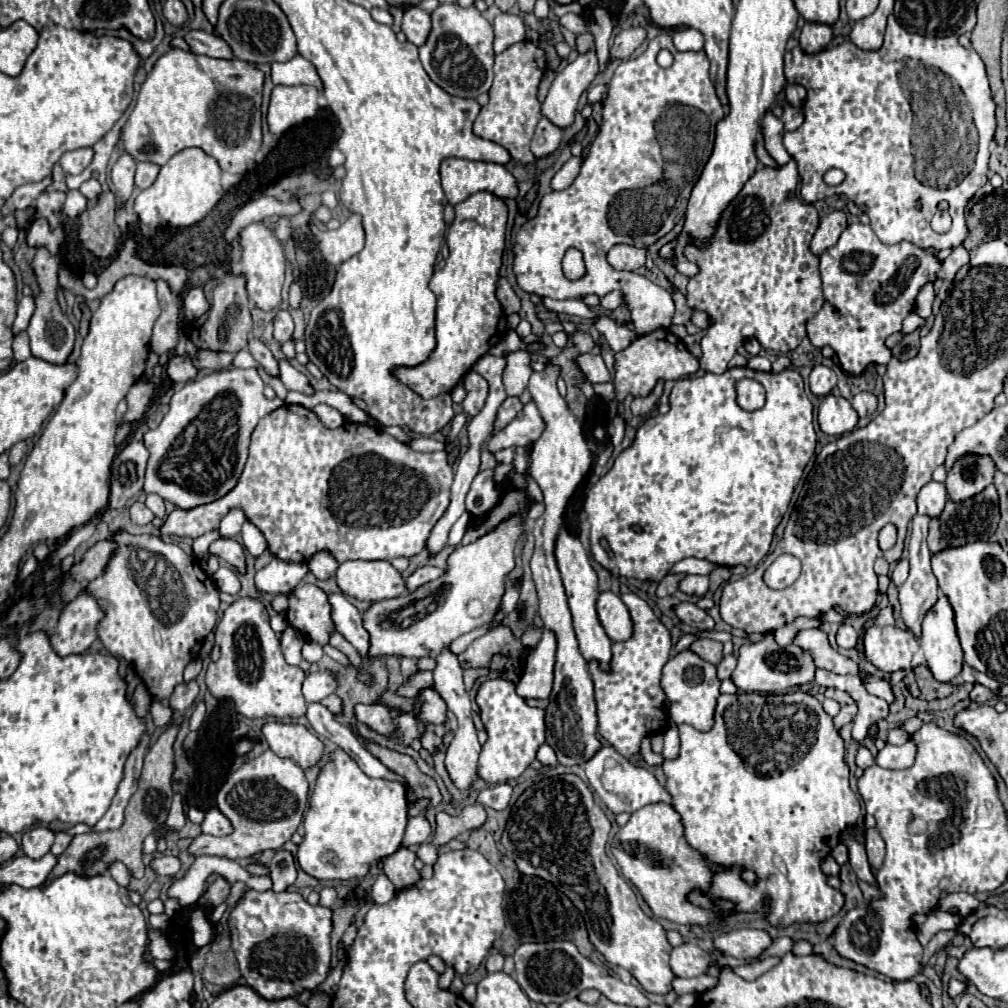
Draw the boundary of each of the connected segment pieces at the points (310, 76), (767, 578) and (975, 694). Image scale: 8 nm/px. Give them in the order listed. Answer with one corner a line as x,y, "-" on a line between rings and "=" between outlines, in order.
302,55
284,63
272,63
270,77
274,85
314,85
322,93
322,79
316,73
316,67
=
780,555
764,573
764,583
772,589
791,586
800,575
800,561
794,555
=
976,683
974,689
972,689
972,693
970,693
970,699
972,699
974,703
986,703
986,701
996,699
996,697
998,697
996,693
992,693
988,687
984,687
984,685
980,685
980,683

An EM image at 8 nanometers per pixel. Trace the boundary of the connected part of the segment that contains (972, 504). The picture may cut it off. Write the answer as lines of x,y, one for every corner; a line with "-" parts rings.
988,485
982,493
974,495
972,499
954,503
948,501
942,515
930,521
930,535
928,535
928,545
930,551
942,551
946,547
956,547
956,545
966,545
972,541
986,541
994,533
994,517
996,517
996,527
1000,521
1000,511
998,511
998,493
994,485

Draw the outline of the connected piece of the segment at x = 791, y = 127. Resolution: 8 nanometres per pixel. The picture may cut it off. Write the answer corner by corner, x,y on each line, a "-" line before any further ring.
784,91
778,93
774,107
776,107
776,105
782,107
782,123
784,123
784,129
786,129
786,131
796,131
796,129
804,123
804,113
802,113
802,109
790,105
790,103
786,101
786,93
784,93

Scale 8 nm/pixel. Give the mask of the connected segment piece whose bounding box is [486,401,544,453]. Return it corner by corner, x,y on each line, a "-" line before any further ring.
530,401
528,405
524,405
522,413
514,421
510,421
504,429
500,429
488,439
486,449
490,453
496,453
506,447
530,447
542,435
542,431
544,421
538,407

